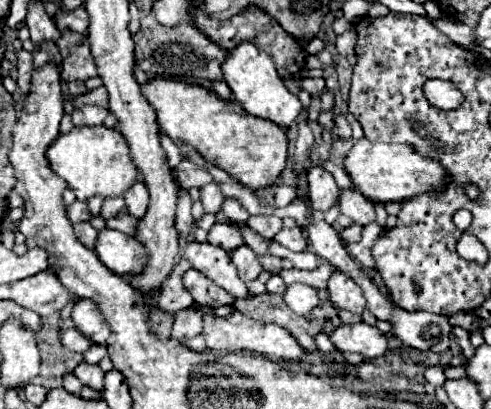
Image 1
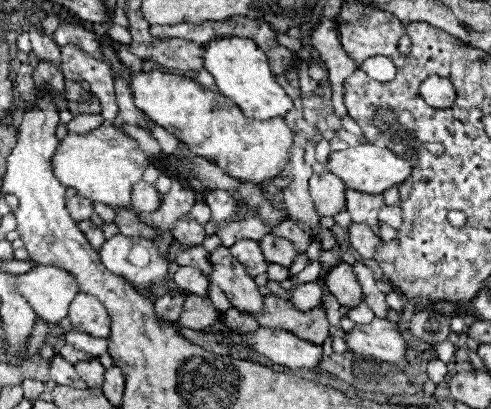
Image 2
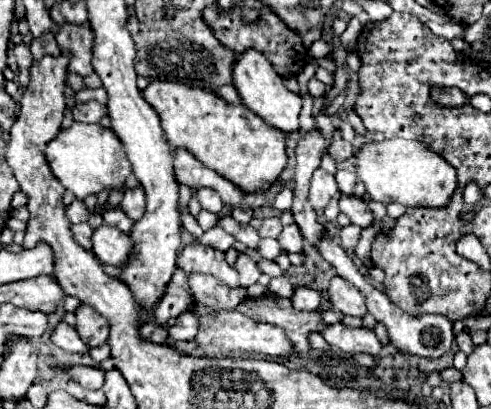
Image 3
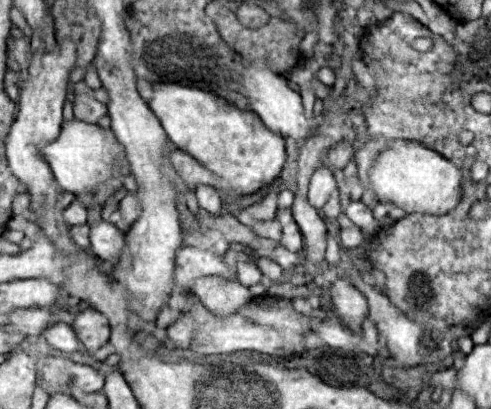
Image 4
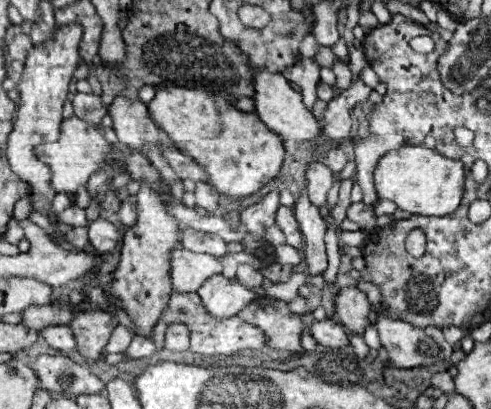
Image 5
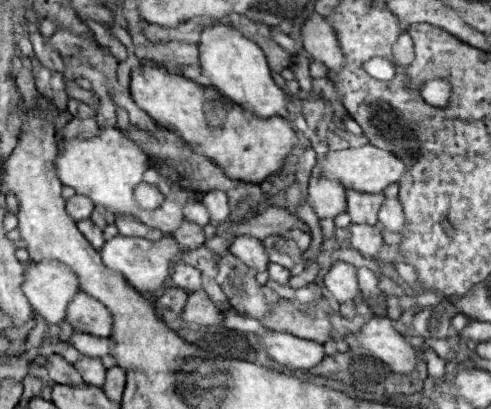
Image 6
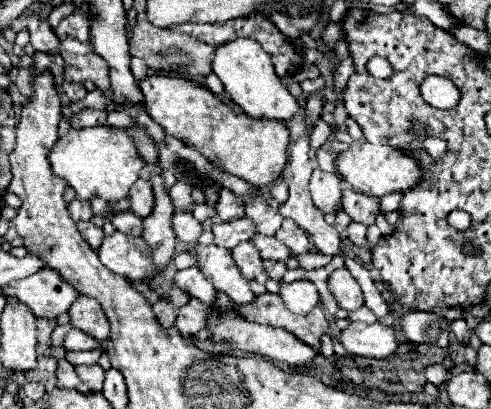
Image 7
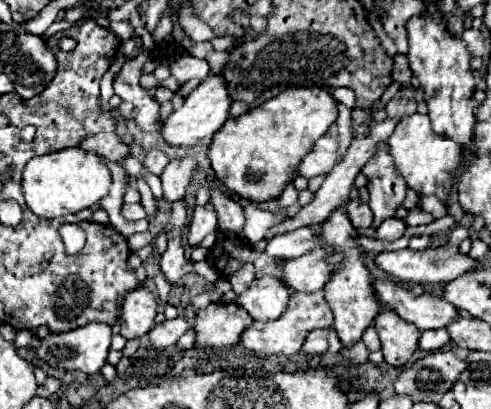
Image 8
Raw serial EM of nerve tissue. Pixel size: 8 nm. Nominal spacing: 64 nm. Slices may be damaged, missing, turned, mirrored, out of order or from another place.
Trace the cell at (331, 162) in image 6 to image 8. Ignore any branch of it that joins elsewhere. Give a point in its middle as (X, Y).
(56, 185)

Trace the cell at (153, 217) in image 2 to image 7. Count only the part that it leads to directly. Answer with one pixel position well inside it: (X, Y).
(181, 192)

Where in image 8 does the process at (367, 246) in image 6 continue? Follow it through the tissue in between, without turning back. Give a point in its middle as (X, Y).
(139, 240)

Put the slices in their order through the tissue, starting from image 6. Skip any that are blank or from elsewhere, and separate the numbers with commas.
6, 2, 7, 1, 3, 4, 5, 8

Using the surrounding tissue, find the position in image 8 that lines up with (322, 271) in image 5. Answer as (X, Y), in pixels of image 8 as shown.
(168, 271)

